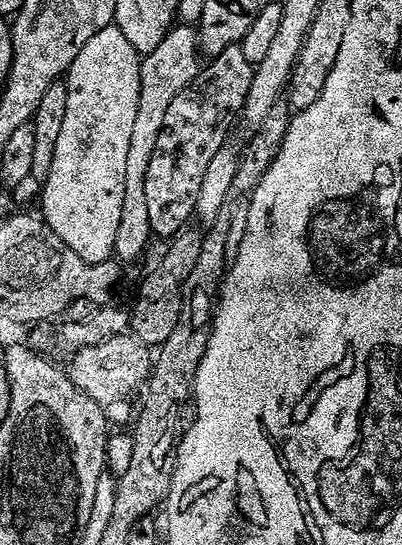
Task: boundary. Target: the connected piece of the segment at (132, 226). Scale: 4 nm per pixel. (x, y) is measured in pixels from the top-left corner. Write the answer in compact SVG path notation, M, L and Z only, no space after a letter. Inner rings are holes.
M189 24L174 25L167 37L147 54L147 73L141 84L141 100L135 120L135 132L131 134L131 148L127 152L125 203L115 251L118 259L135 257L148 244L149 234L154 233L153 222L149 218L149 204L145 199L145 173L149 168L153 149L157 147L157 137L161 135L161 130L165 126L167 108L171 104L171 100L175 100L175 96L179 96L179 92L183 92L197 79L199 38L198 35L197 38L193 35L193 30L194 27Z

